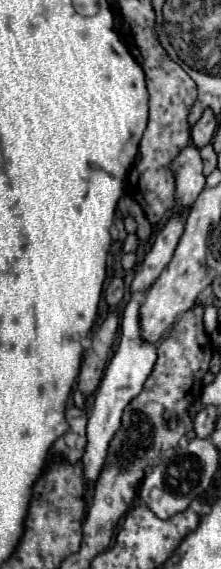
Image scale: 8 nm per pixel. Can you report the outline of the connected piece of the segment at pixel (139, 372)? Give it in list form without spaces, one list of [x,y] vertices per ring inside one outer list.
[[[130,298],[130,302],[124,308],[124,314],[122,314],[120,346],[118,346],[112,362],[108,364],[108,368],[104,372],[104,378],[100,382],[100,388],[96,390],[96,396],[94,396],[94,406],[92,406],[90,418],[88,418],[88,446],[86,446],[86,454],[82,458],[86,486],[90,486],[90,484],[94,484],[98,480],[98,476],[102,472],[102,466],[106,462],[106,456],[108,456],[110,440],[114,438],[116,430],[122,424],[122,412],[130,404],[130,400],[140,394],[142,384],[146,382],[146,378],[152,372],[152,366],[156,362],[156,346],[148,344],[148,342],[144,342],[140,338],[138,308],[140,308],[138,300]]]

